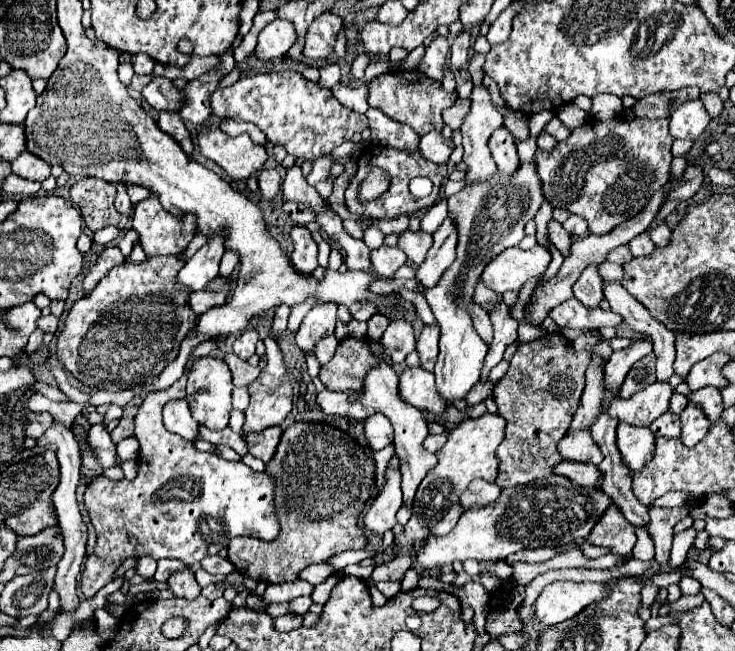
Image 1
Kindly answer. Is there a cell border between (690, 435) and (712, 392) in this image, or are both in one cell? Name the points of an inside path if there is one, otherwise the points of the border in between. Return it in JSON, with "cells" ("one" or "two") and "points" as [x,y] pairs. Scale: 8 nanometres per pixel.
{"cells":"two","points":[[689,403],[693,403],[693,405],[696,405],[698,408],[700,408],[702,414],[705,414],[705,417],[709,421],[711,421],[712,424]]}

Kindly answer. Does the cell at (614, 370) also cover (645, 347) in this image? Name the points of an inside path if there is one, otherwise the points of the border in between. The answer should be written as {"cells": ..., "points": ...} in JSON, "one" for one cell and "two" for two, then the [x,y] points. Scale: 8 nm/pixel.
{"cells":"one","points":[[629,359]]}

